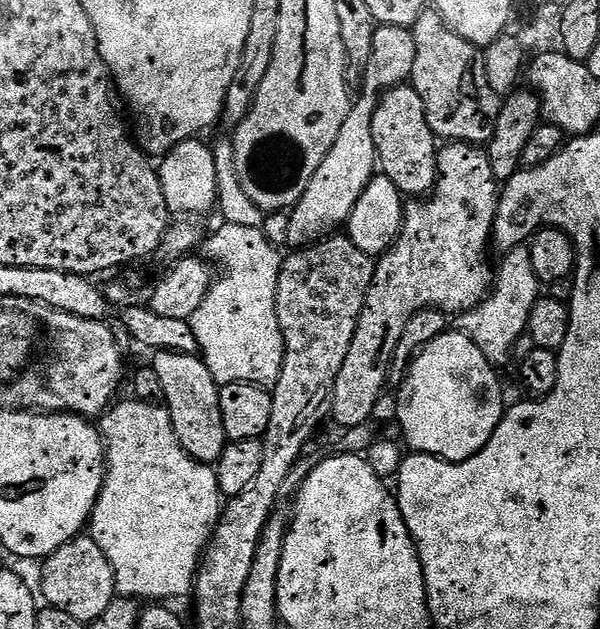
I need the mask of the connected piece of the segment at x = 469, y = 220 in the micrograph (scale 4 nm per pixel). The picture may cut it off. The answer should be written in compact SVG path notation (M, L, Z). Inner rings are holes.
M445 142L439 148L436 156L438 161L438 173L440 178L436 181L436 187L432 190L431 195L427 197L417 198L415 201L409 202L404 209L404 220L400 226L400 235L392 243L391 247L375 260L376 272L372 278L370 289L366 293L366 301L362 313L358 317L358 329L354 329L354 341L350 341L350 353L346 353L346 361L342 361L342 369L338 372L338 381L334 381L334 393L330 404L331 422L336 422L340 429L362 425L369 422L376 411L376 406L380 403L380 394L384 391L384 386L390 383L390 372L392 369L392 358L396 352L398 341L402 341L402 333L406 329L406 321L410 321L410 317L414 317L414 313L418 313L427 307L439 307L445 313L463 313L468 310L475 309L487 296L493 287L494 267L488 264L488 255L484 250L490 247L492 243L492 230L494 229L494 221L498 213L498 205L500 204L501 184L494 177L494 169L490 169L490 157L487 150L483 146L474 143L454 143Z

